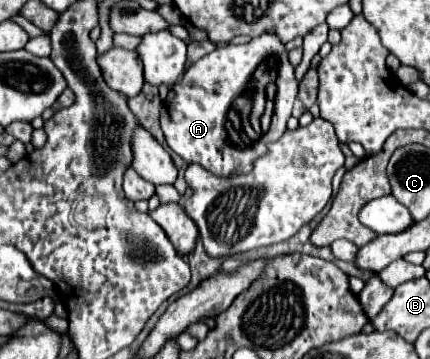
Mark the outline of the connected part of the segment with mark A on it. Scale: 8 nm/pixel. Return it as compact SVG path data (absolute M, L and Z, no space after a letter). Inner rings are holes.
M263 33L245 45L227 45L223 49L215 49L193 63L185 71L179 85L169 89L169 95L161 107L161 127L167 145L187 163L199 163L207 171L227 177L233 171L249 171L253 161L265 155L267 145L285 133L295 97L295 69L289 65L285 45L279 41L279 37ZM265 61L275 61L277 67L275 111L267 131L263 131L259 125L261 111L255 113L253 103L247 103L247 85L255 69Z

